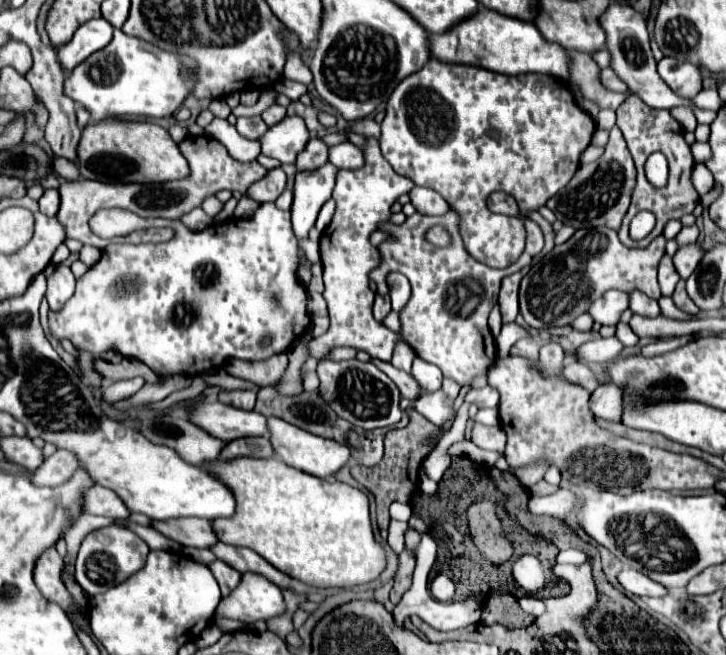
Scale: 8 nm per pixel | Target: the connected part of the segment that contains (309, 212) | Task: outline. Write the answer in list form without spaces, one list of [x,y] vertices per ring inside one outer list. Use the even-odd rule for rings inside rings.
[[[325,163],[321,169],[315,169],[313,173],[297,173],[291,219],[293,231],[299,239],[309,235],[309,229],[315,225],[319,209],[325,201],[331,199],[337,171],[339,169],[333,163]]]

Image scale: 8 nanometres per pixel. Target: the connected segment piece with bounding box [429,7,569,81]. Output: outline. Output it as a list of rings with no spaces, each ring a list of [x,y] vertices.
[[[481,7],[481,13],[477,13],[477,17],[469,17],[469,21],[461,21],[457,29],[449,29],[449,33],[441,33],[441,37],[431,35],[429,51],[431,57],[445,63],[465,63],[495,73],[505,73],[505,75],[545,73],[563,81],[569,79],[569,55],[565,49],[561,49],[561,45],[545,41],[535,25],[501,13],[493,13],[491,9],[485,7]]]

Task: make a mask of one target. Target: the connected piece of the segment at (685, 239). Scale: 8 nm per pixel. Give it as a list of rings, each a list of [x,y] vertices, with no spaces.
[[[691,225],[691,227],[683,227],[677,235],[677,243],[679,245],[685,245],[685,243],[691,243],[691,241],[697,241],[697,227]]]

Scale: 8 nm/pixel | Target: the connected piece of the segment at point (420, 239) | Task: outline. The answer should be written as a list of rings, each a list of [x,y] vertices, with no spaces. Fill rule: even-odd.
[[[453,211],[441,217],[415,213],[407,217],[403,225],[381,223],[377,229],[387,233],[387,239],[379,245],[381,265],[371,271],[369,277],[375,281],[379,293],[387,291],[385,275],[391,271],[399,271],[409,279],[413,291],[409,303],[399,313],[401,337],[413,347],[417,357],[437,365],[445,377],[467,387],[475,375],[487,373],[489,367],[495,363],[495,341],[487,327],[487,317],[493,309],[491,299],[495,305],[503,277],[529,265],[531,259],[543,249],[543,233],[535,221],[527,219],[527,247],[521,259],[507,269],[491,269],[475,261],[465,251],[457,223],[459,217]],[[433,225],[443,225],[451,235],[451,243],[447,247],[435,247],[427,241],[425,233]]]

